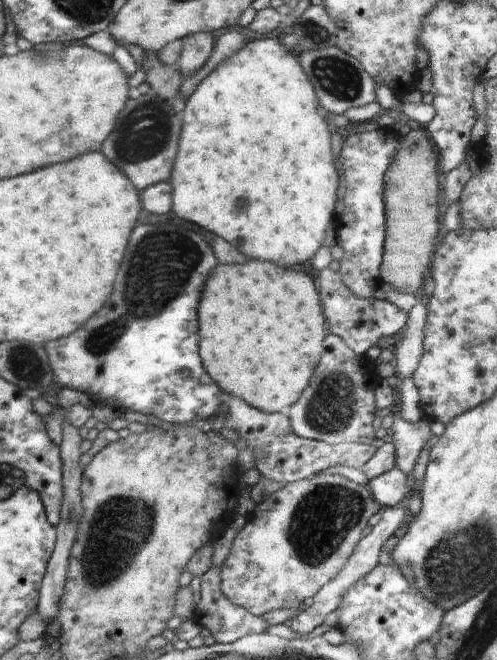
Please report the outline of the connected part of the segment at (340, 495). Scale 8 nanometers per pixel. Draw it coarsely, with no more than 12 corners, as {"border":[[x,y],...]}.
{"border":[[339,474],[246,517],[220,590],[259,617],[301,607],[378,512]]}

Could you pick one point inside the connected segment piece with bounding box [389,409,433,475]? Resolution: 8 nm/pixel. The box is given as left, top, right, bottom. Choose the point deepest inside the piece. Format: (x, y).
(409, 438)

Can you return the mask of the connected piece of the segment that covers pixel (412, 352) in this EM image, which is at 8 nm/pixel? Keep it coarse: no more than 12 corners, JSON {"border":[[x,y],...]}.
{"border":[[417,295],[400,332],[393,364],[412,377],[424,354],[427,304]]}

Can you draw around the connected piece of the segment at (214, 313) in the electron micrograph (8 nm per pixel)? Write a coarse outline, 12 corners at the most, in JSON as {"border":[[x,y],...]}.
{"border":[[218,266],[198,318],[224,395],[300,398],[328,334],[310,276]]}

